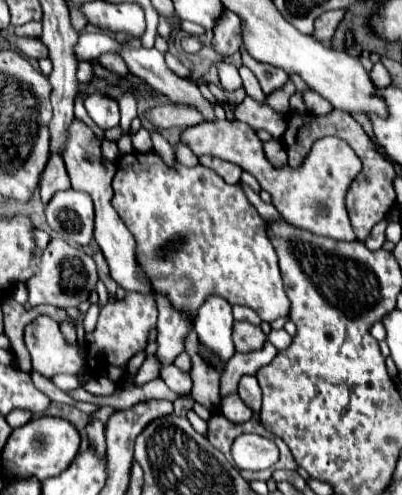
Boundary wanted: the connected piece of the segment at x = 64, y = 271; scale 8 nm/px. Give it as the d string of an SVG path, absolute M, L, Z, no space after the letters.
M54 237L42 253L38 275L34 275L28 281L30 305L36 307L36 305L50 303L56 307L76 307L80 301L88 299L96 281L98 281L98 273L96 273L94 259L86 255L82 249L68 245L64 239Z

